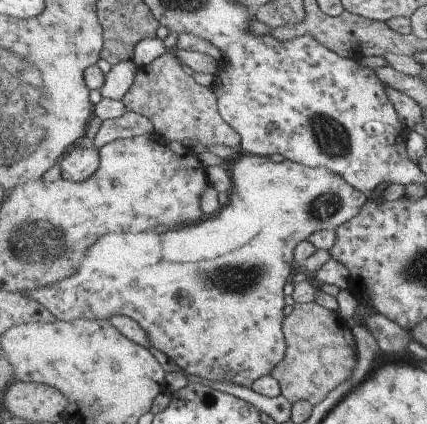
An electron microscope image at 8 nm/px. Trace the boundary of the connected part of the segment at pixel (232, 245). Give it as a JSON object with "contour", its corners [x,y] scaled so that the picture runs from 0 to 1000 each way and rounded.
{"contour":[[[557,358],[539,410],[546,425],[546,448],[534,458],[539,476],[522,488],[520,500],[511,509],[464,524],[464,533],[440,533],[440,538],[422,538],[412,547],[389,547],[389,552],[375,552],[375,547],[319,552],[319,557],[314,552],[286,552],[286,557],[253,552],[253,557],[239,561],[234,575],[225,575],[220,585],[211,585],[211,594],[201,604],[201,627],[187,632],[187,642],[180,642],[176,649],[164,649],[159,660],[150,660],[150,665],[136,665],[131,675],[105,675],[103,679],[94,679],[94,684],[84,684],[80,689],[80,703],[89,712],[98,712],[103,722],[110,722],[112,731],[122,733],[122,741],[131,741],[141,755],[155,755],[155,759],[169,759],[169,755],[183,755],[187,750],[211,750],[215,757],[234,750],[244,755],[244,750],[258,750],[258,745],[272,745],[272,741],[304,745],[304,750],[314,750],[319,759],[326,759],[342,776],[356,816],[410,851],[410,858],[436,880],[468,887],[468,892],[529,899],[548,908],[588,913],[607,892],[637,884],[639,873],[672,840],[672,797],[660,774],[660,759],[670,750],[670,736],[665,736],[665,726],[670,726],[665,675],[670,675],[670,665],[677,665],[693,642],[693,583],[707,568],[721,566],[740,545],[782,545],[794,533],[822,521],[848,500],[850,486],[859,481],[859,467],[845,448],[815,434],[799,410],[773,401],[773,396],[761,392],[724,394],[679,375],[665,375],[646,384],[637,382],[632,370],[581,366]]]}

